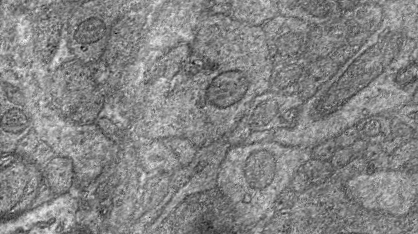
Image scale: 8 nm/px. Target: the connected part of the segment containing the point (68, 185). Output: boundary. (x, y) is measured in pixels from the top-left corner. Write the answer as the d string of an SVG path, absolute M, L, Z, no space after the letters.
M54 156L45 166L41 165L42 187L49 187L55 195L75 191L75 175L72 161Z

